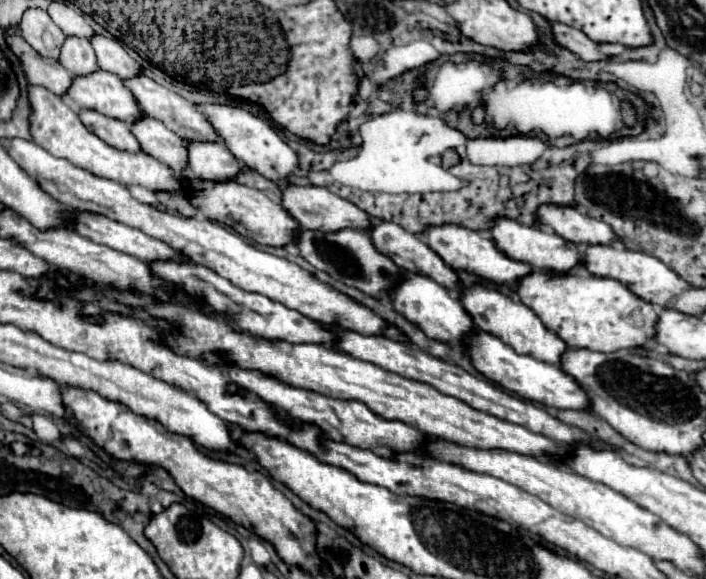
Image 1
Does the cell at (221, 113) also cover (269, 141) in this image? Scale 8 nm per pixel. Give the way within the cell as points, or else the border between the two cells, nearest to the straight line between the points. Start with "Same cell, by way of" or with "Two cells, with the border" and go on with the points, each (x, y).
Same cell, by way of (270, 139)

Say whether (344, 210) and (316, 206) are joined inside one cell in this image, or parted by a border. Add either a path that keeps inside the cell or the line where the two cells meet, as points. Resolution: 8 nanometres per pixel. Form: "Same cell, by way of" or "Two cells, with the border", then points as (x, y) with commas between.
Same cell, by way of (329, 215)

